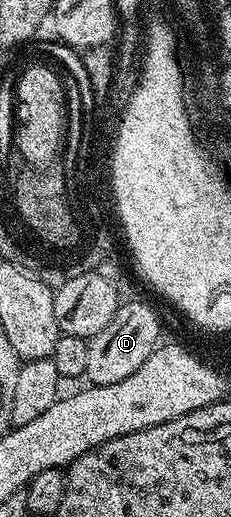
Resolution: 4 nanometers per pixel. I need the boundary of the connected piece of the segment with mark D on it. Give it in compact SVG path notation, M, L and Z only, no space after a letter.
M126 302L108 320L108 328L100 331L88 341L88 368L84 375L87 383L95 386L116 384L124 376L132 376L148 356L152 356L155 346L159 345L158 314L146 302Z

